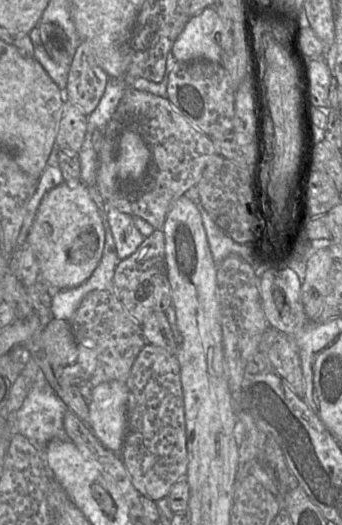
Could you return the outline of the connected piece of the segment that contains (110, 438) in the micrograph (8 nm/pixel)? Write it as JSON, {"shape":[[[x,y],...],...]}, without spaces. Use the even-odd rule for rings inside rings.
{"shape":[[[112,380],[93,388],[89,404],[89,428],[102,445],[119,454],[126,430],[126,382]]]}

